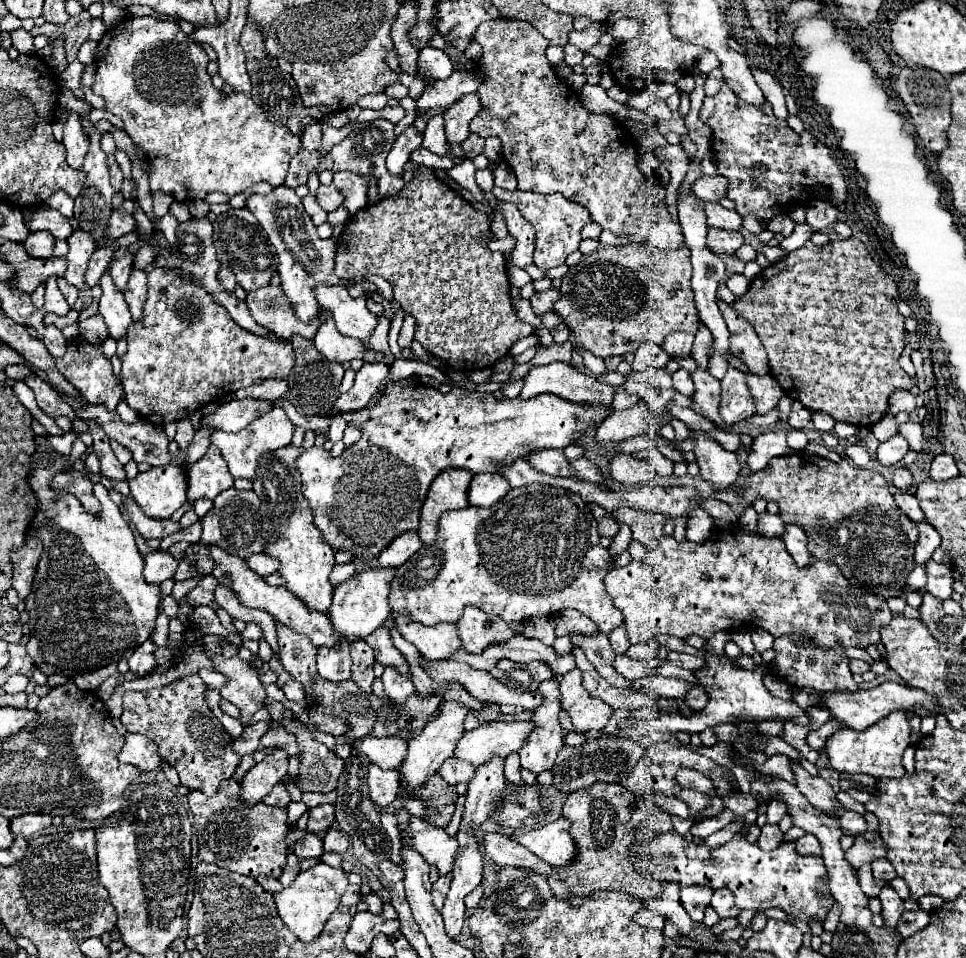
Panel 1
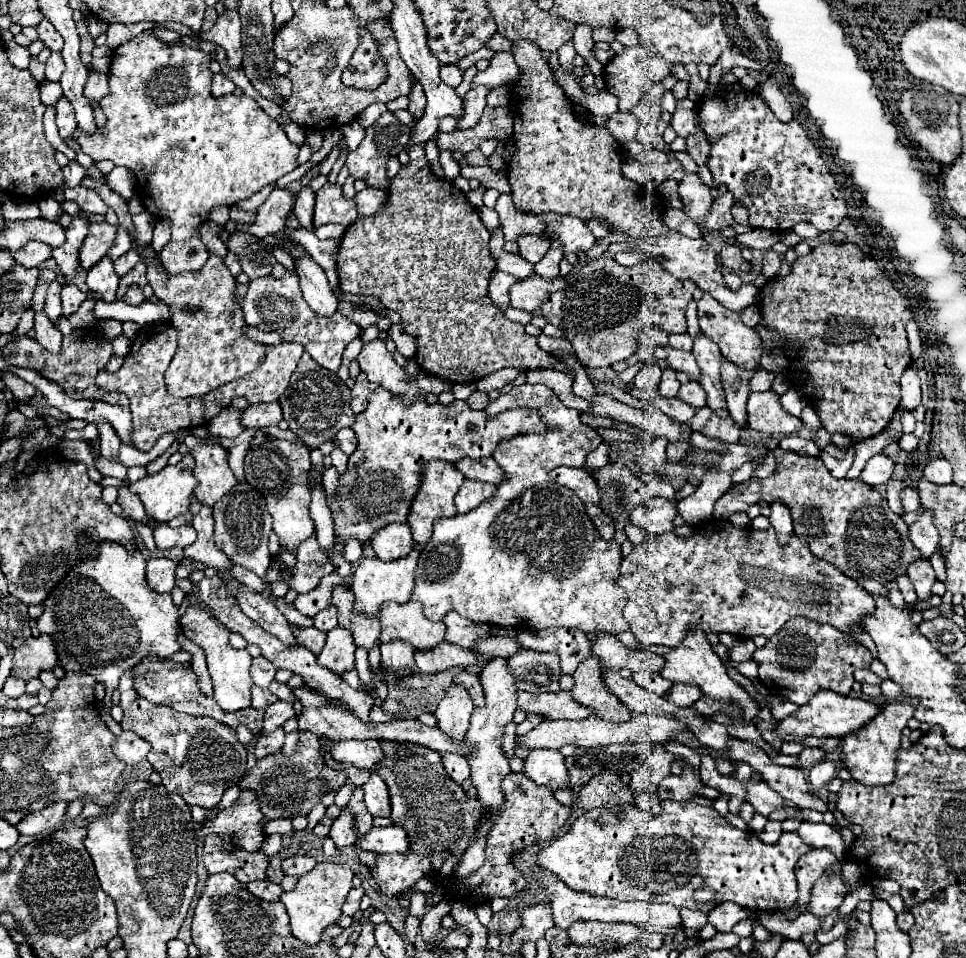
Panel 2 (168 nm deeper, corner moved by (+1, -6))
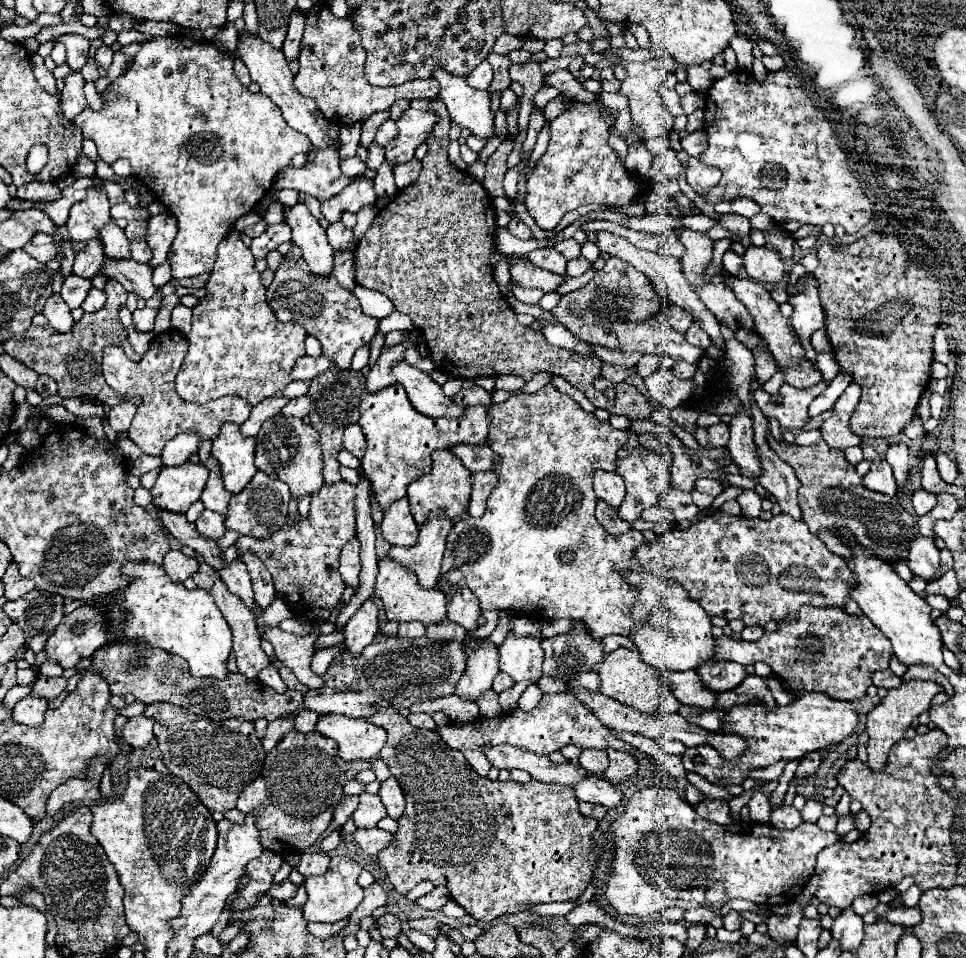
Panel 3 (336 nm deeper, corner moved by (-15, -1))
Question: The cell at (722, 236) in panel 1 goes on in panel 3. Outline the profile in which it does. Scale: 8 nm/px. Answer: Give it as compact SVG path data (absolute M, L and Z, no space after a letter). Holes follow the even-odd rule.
M748 246L744 254L744 268L752 280L762 284L778 284L786 274L778 252L766 246Z

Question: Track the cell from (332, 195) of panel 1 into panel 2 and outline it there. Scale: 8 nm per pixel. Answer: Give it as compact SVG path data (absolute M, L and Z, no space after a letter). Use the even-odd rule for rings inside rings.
M324 185L316 193L316 207L314 207L314 225L326 223L342 223L352 225L358 219L356 203L342 197L342 189L338 185Z

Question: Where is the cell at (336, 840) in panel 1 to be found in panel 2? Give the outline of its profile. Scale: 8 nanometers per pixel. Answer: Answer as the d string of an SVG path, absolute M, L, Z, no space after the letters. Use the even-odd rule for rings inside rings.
M342 811L340 817L332 823L332 829L330 829L330 839L336 843L338 849L342 847L348 847L348 845L354 845L356 837L354 837L354 831L352 831L352 819L348 815L348 811Z

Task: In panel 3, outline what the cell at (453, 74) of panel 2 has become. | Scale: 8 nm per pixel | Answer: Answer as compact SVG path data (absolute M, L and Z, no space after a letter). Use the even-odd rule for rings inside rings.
M484 60L484 62L480 62L480 66L476 66L476 70L472 70L472 74L468 74L466 82L476 90L488 90L492 76L494 76L492 66Z

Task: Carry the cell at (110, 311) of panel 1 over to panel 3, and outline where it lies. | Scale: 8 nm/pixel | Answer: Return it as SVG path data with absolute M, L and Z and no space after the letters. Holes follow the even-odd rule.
M114 222L102 226L98 230L98 238L104 246L104 254L110 258L130 258L130 248L128 248L128 238L122 228L118 228Z

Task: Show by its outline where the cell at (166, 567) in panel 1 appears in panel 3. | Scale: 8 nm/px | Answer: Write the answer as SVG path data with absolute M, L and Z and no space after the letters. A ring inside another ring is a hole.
M170 550L164 558L164 566L166 574L174 580L174 582L184 582L186 578L190 578L192 574L196 574L198 570L198 560L196 558L188 558L184 556L180 550Z

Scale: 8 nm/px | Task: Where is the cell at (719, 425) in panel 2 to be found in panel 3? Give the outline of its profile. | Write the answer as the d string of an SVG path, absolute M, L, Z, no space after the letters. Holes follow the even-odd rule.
M720 422L720 424L708 428L708 444L710 444L710 446L716 446L716 448L726 446L726 444L728 444L728 438L730 438L730 428L728 428L728 424L722 424L722 422Z

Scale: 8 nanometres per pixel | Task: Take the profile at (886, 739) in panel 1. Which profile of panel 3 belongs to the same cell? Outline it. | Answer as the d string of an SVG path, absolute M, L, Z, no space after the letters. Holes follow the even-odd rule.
M926 680L902 682L898 688L888 690L888 694L882 698L882 702L866 714L866 732L870 734L870 740L868 740L868 766L872 770L884 770L888 750L898 740L904 738L904 732L908 730L912 720L916 716L920 716L924 710L928 710L932 698L940 692L942 692L942 686L936 684L936 682L926 682Z

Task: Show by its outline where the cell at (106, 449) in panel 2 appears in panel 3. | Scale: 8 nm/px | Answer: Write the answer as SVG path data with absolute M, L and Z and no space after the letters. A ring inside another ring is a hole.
M120 402L108 410L108 422L116 432L126 432L136 414L136 404Z

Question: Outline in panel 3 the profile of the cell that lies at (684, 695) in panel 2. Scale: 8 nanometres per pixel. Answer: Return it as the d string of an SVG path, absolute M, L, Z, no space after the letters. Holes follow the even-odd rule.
M708 661L698 668L698 674L712 692L732 690L746 678L744 666L731 661Z

